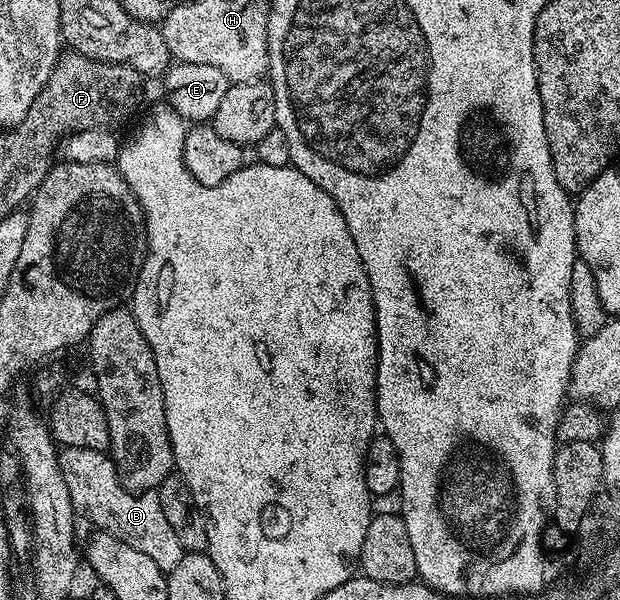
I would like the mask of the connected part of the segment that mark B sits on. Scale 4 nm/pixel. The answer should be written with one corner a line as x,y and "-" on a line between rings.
63,448
58,453
59,469
63,472
65,486
69,486
69,498
76,513
95,523
101,532
108,532
121,542
129,542
141,554
153,558
163,572
169,573
185,555
173,526
165,519
165,510
161,510
158,491
130,492
115,472
115,461
107,452
81,450
80,448

